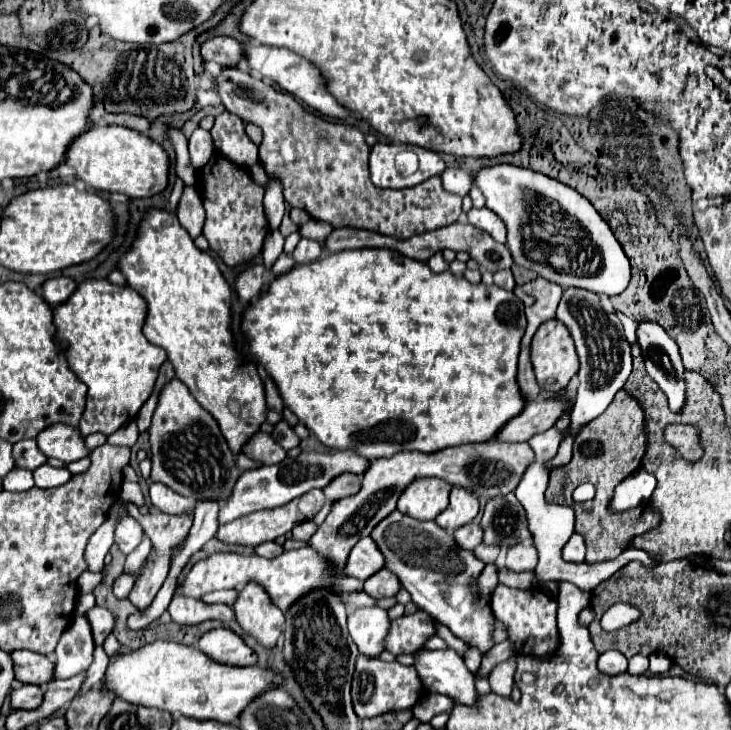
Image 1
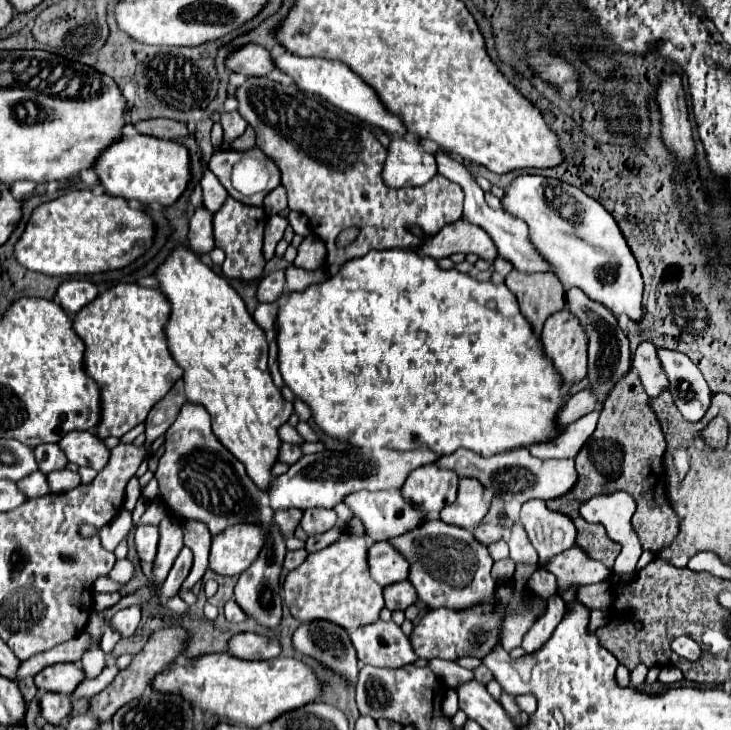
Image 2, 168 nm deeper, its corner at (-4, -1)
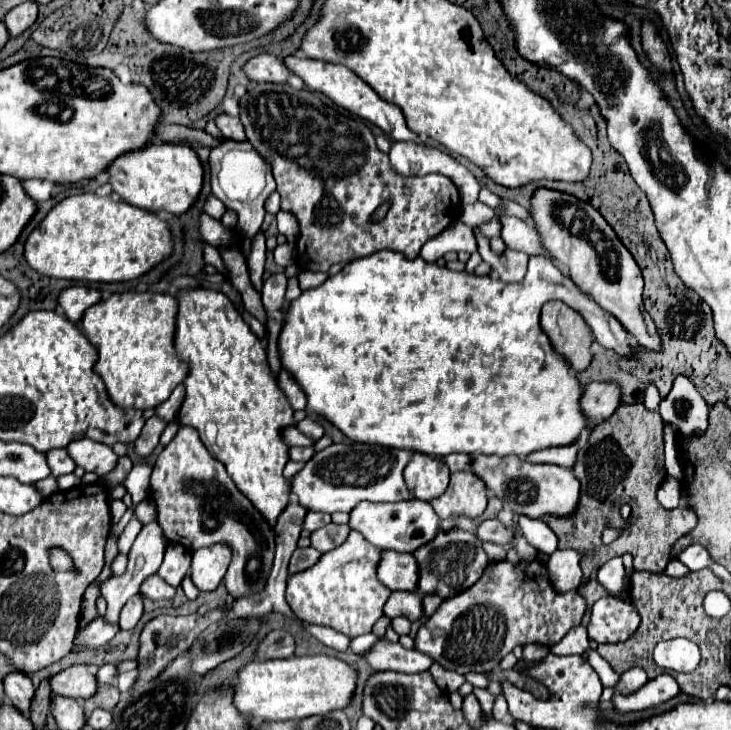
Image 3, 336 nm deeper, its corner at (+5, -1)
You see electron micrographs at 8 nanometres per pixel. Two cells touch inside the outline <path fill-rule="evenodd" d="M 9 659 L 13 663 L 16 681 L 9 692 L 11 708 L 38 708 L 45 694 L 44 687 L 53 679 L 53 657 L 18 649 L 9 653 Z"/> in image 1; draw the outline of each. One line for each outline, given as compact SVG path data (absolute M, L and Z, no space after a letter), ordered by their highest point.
M18 649L9 653L9 659L12 660L17 683L46 687L53 679L52 656Z
M15 682L9 692L10 706L14 710L33 710L40 706L44 694L44 687Z

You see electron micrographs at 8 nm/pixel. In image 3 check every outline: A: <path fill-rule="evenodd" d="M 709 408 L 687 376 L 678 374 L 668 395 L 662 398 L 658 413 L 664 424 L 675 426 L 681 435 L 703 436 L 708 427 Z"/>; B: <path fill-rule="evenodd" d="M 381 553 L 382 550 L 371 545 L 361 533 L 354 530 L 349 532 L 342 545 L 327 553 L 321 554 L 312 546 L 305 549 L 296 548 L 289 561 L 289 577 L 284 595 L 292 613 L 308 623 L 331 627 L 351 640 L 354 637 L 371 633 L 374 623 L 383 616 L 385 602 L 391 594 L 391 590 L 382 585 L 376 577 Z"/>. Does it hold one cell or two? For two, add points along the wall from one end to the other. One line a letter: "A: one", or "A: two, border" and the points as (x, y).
A: one
B: two, border (321, 554), (310, 567), (294, 572), (289, 576)

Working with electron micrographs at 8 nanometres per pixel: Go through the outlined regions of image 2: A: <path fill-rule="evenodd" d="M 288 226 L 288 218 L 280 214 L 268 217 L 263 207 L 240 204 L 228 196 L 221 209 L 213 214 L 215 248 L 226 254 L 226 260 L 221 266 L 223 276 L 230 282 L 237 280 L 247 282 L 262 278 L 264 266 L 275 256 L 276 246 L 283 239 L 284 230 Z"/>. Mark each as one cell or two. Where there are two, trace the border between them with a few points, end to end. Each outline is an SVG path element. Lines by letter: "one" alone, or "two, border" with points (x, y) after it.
A: two, border (268, 217), (262, 233), (262, 253), (266, 261)

